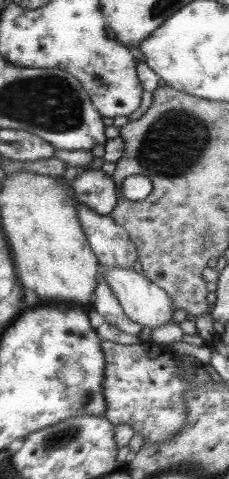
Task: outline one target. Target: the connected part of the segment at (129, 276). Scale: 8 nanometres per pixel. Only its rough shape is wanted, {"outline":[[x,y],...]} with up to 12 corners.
{"outline":[[102,267],[130,321],[156,329],[172,322],[170,298],[142,273]]}

